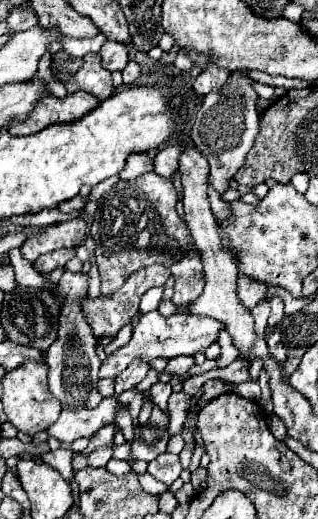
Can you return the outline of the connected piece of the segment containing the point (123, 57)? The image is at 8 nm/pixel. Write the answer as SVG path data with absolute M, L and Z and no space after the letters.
M106 41L100 49L100 59L102 59L104 69L108 69L110 73L122 71L128 65L128 49L122 43Z

